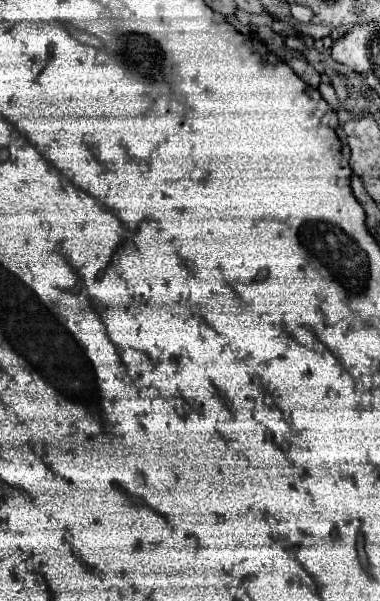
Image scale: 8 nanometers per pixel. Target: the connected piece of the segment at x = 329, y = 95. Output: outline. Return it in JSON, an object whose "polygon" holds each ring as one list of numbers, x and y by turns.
{"polygon":[[323,83,321,95,328,102,328,104,334,108,334,110,337,112,339,111,340,103,338,102,334,87,331,83]]}

